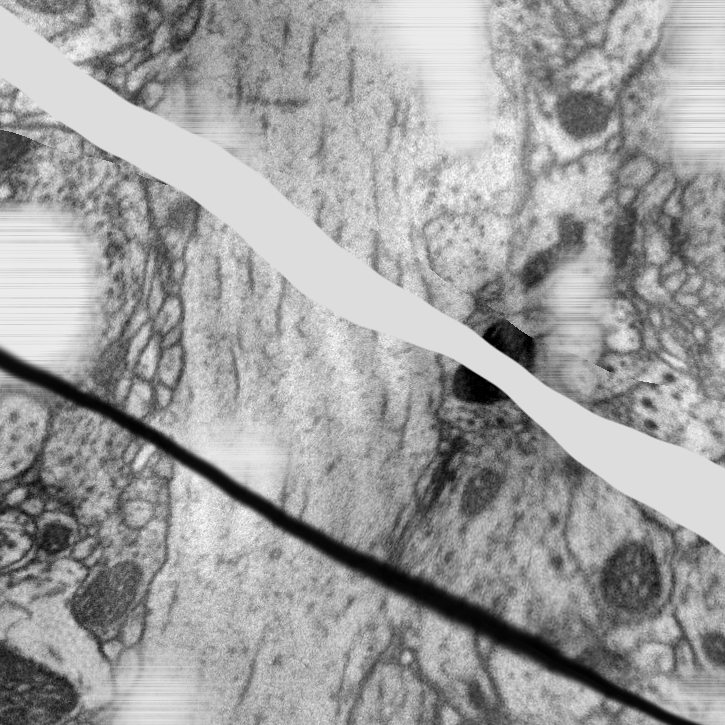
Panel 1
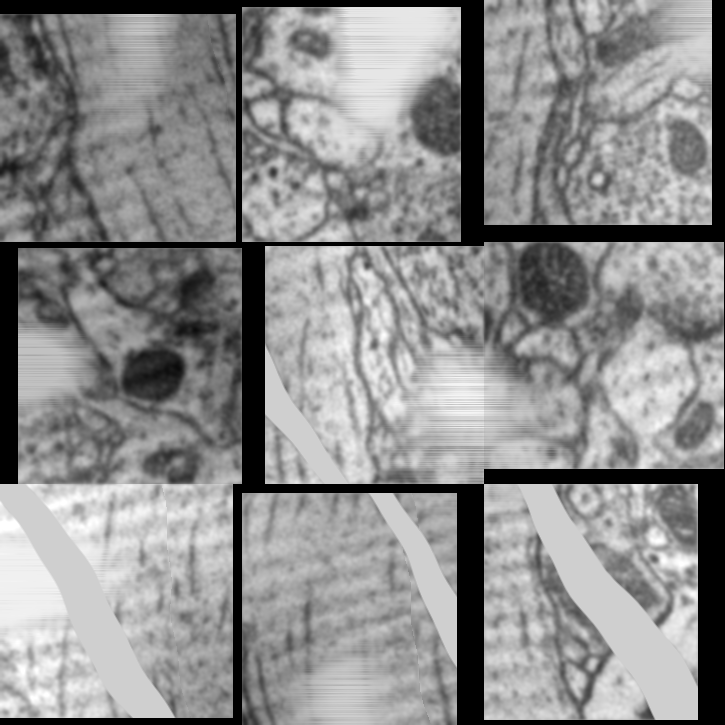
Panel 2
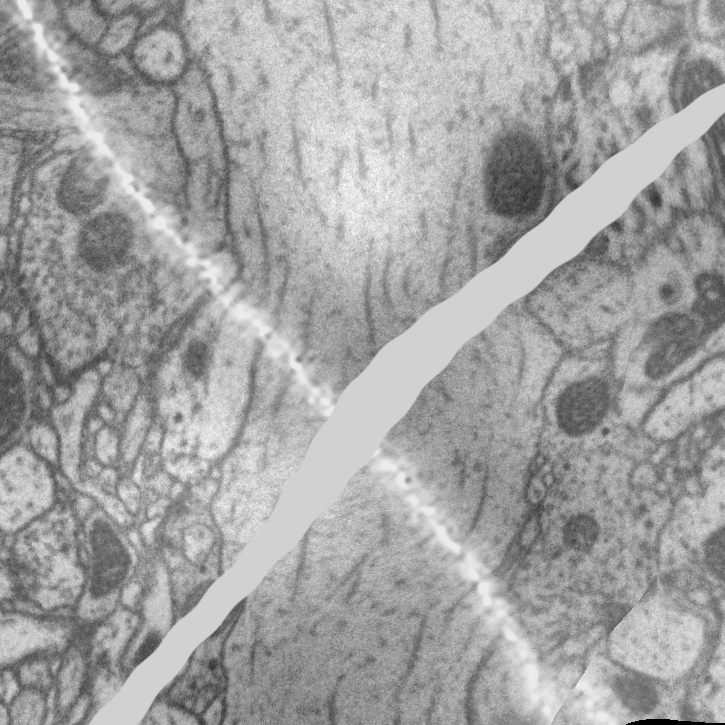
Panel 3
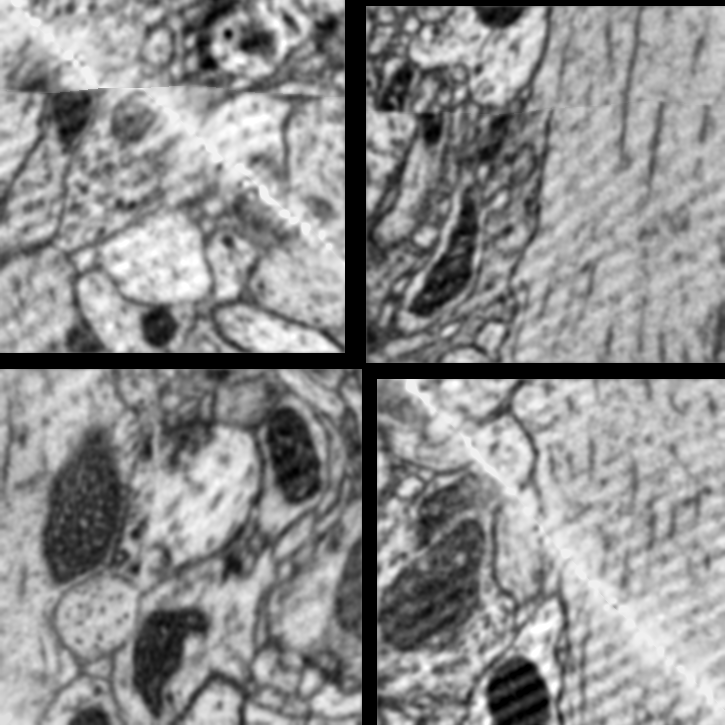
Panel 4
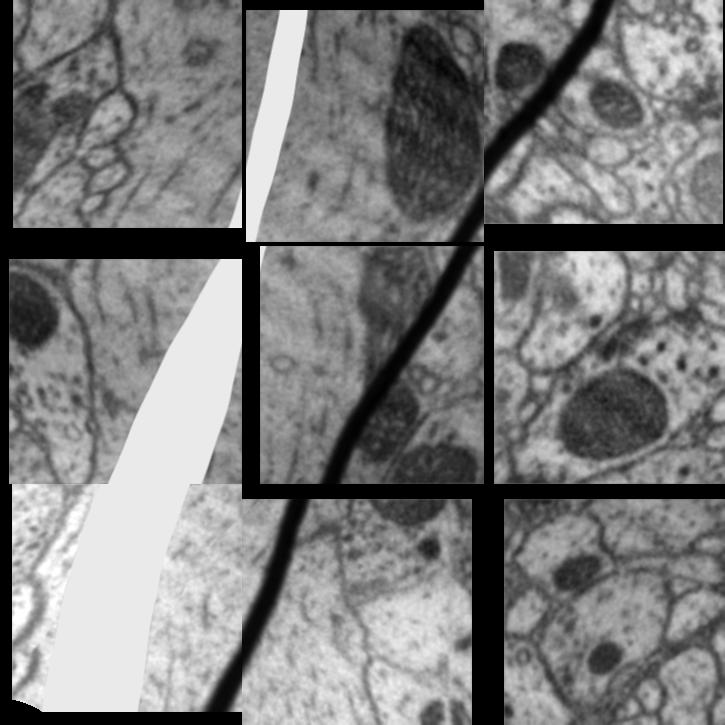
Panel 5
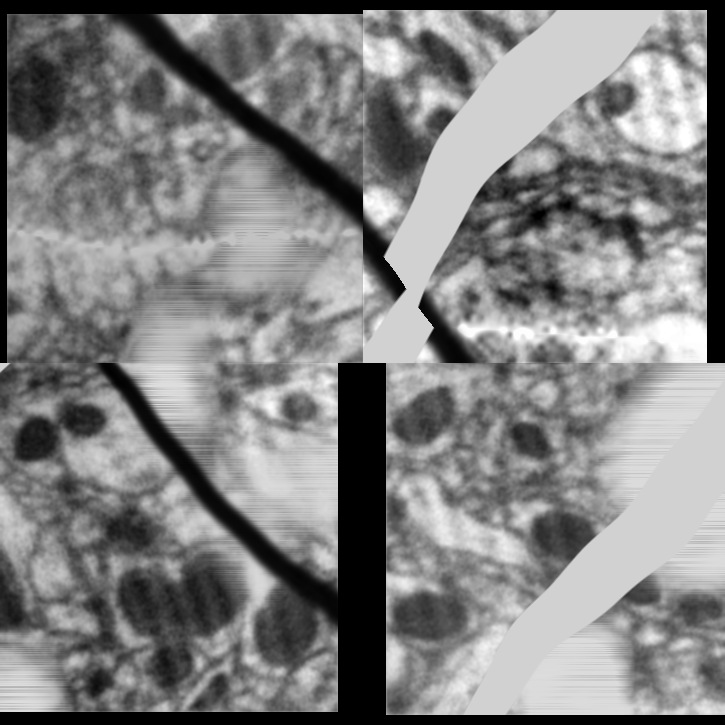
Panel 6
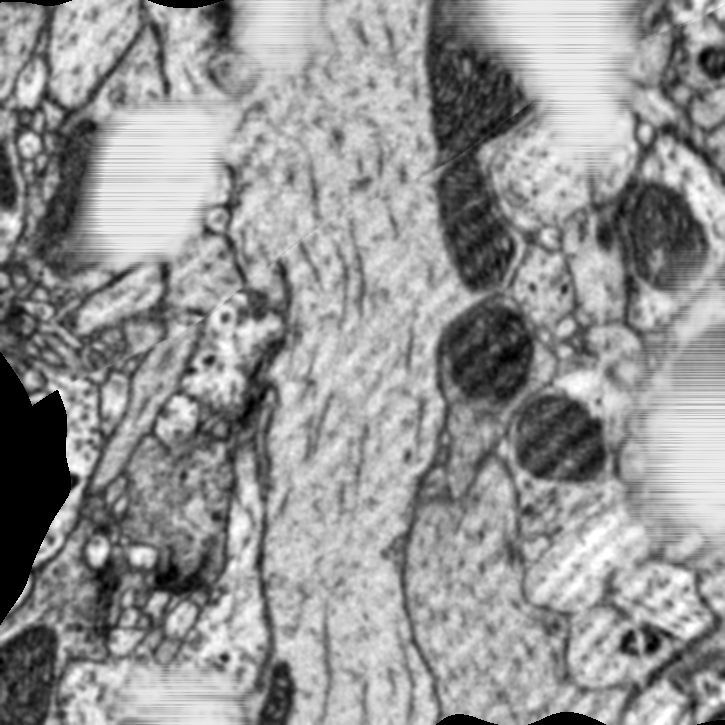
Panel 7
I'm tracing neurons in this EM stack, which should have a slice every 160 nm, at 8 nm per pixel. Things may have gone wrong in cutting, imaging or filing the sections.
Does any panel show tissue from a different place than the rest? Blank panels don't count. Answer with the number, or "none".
6

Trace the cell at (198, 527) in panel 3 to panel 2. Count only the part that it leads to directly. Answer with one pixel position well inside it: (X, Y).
(585, 500)

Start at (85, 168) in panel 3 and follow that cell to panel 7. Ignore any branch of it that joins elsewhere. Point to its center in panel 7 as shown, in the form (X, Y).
(79, 240)

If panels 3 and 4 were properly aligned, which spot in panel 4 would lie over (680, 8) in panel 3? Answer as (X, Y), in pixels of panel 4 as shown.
(268, 375)

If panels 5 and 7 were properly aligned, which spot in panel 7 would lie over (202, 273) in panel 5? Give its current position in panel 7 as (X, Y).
(369, 224)

